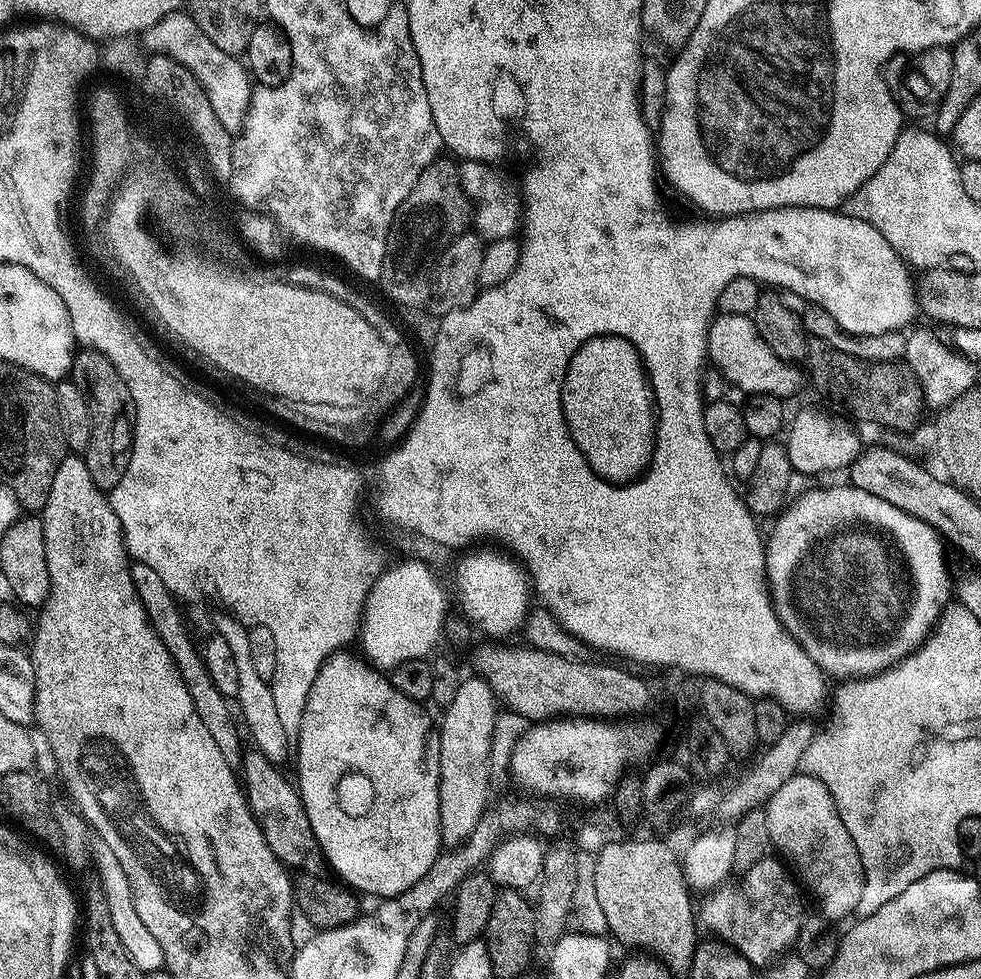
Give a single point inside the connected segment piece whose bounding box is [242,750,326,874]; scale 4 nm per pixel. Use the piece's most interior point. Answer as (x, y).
(275, 803)

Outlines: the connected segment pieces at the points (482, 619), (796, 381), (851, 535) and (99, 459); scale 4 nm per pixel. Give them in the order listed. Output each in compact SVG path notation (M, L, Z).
M476 552L460 564L460 602L463 615L488 638L508 638L524 623L530 601L530 581L527 571L515 559L494 552Z
M717 315L713 319L712 325L708 327L708 360L711 367L724 375L729 385L733 389L741 388L744 394L757 396L758 394L770 394L771 396L779 396L781 398L789 398L800 388L800 376L802 380L802 372L800 372L795 363L778 358L778 354L774 354L774 350L770 350L770 346L762 343L755 322L751 316L726 316Z
M843 482L837 488L810 487L808 491L793 499L775 517L774 523L776 525L773 526L769 536L767 533L764 544L763 579L766 581L767 594L771 597L772 609L776 612L781 627L793 640L797 641L801 651L817 664L825 677L869 678L887 671L888 668L895 667L924 644L936 627L942 613L942 606L949 603L948 595L951 592L953 595L954 584L952 588L948 568L944 565L944 546L946 547L946 544L940 533L926 521L919 520L906 510L899 509L898 506L891 505L890 502L883 501L882 498L875 497L866 490L855 488L848 482Z
M93 348L77 351L72 361L71 375L84 389L92 415L90 446L82 458L90 470L90 478L94 478L94 486L108 494L114 486L118 486L118 482L122 482L122 474L126 474L126 466L132 453L134 416L130 411L132 406L130 390L126 382L122 382L118 370L114 370L114 362L110 362L106 354L98 354Z

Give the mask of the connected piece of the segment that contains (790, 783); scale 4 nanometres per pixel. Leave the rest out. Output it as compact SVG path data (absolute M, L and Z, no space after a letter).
M795 774L769 798L764 812L771 847L780 851L779 859L791 869L806 892L808 887L820 907L819 915L829 922L851 917L862 899L862 858L858 858L858 846L854 846L854 838L850 838L850 830L846 830L846 822L842 822L823 779L819 775Z

